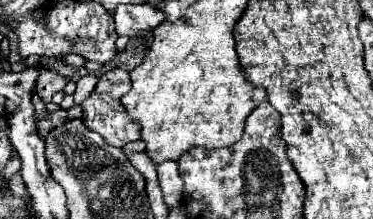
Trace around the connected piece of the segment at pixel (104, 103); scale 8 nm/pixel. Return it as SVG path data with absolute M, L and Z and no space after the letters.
M116 67L116 69L110 69L110 71L102 73L96 89L92 91L92 95L82 101L82 111L84 111L82 121L84 121L84 125L88 129L100 133L106 139L106 143L112 145L112 147L124 147L126 143L140 139L138 123L128 119L124 107L120 105L120 97L128 91L130 91L130 75L128 75L128 71Z

